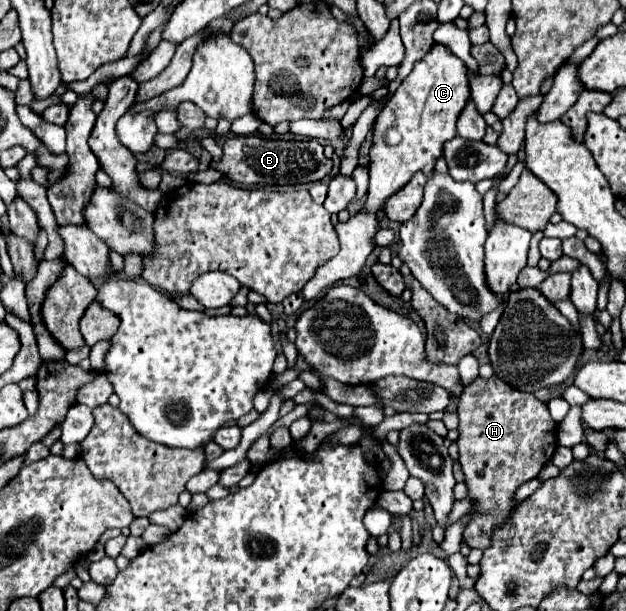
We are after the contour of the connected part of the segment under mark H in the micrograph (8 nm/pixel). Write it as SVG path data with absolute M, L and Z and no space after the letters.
M477 377L465 387L457 405L459 413L459 463L467 483L467 499L473 503L471 521L463 529L463 541L471 549L487 549L495 527L517 507L515 491L519 485L535 479L551 461L557 449L555 427L549 409L533 393L517 391L499 377Z

